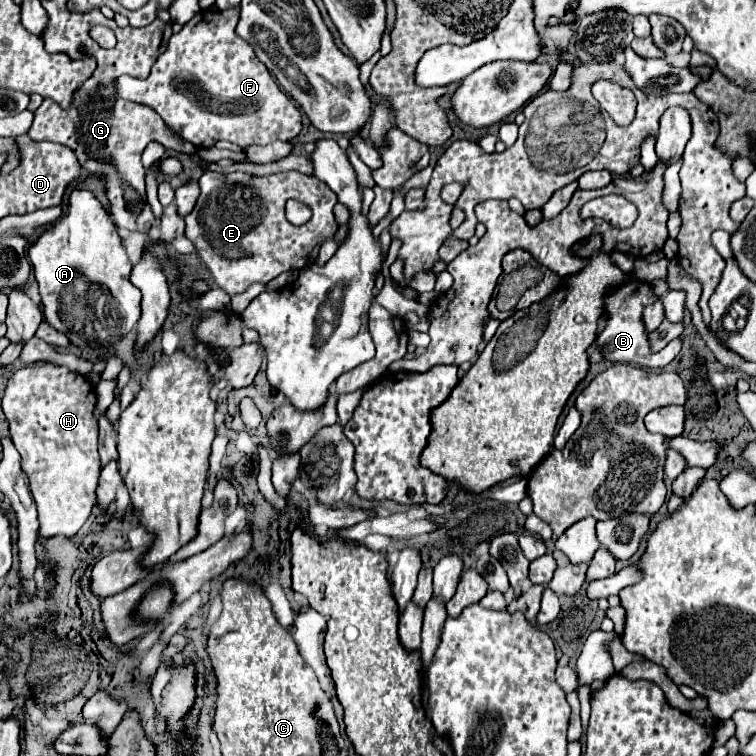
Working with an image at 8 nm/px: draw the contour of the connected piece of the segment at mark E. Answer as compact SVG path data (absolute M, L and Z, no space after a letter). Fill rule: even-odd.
M206 171L200 177L200 181L198 181L200 197L196 201L194 211L186 217L186 237L194 243L196 253L200 255L202 263L208 267L214 283L220 289L224 289L228 295L244 293L252 283L268 283L270 279L278 277L284 271L302 269L316 259L320 245L328 237L334 237L338 223L334 221L332 209L338 203L338 199L330 189L320 191L320 195L310 193L312 189L308 189L308 183L306 183L310 179L312 179L312 183L314 181L318 183L316 177L308 177L298 171L288 171L288 173L280 173L280 175L268 175L268 177L256 177L256 175L238 173L238 171L236 173L208 173ZM288 199L298 199L304 205L308 205L312 211L310 221L306 221L300 227L292 225L286 219L286 209L284 209Z

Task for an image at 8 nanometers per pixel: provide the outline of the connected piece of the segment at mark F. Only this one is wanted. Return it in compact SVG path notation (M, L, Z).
M238 9L228 11L200 11L196 13L180 33L172 35L166 51L154 63L146 79L136 79L122 75L114 81L116 97L126 101L136 101L152 107L166 125L176 129L186 141L196 147L212 147L212 139L226 139L240 145L242 149L250 145L268 145L276 139L290 141L300 133L300 111L294 101L276 85L266 65L256 57L254 49L234 33L238 23Z

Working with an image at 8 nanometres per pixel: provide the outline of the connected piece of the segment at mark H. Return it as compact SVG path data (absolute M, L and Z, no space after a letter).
M34 363L34 365L22 367L8 381L8 387L2 399L2 411L10 423L12 443L22 455L22 469L30 479L30 491L38 505L42 539L50 539L56 535L74 537L90 517L92 507L96 505L100 457L98 457L98 445L96 445L98 423L92 417L94 405L96 405L96 393L94 393L94 387L86 381L86 377L52 363L40 363L40 365Z

